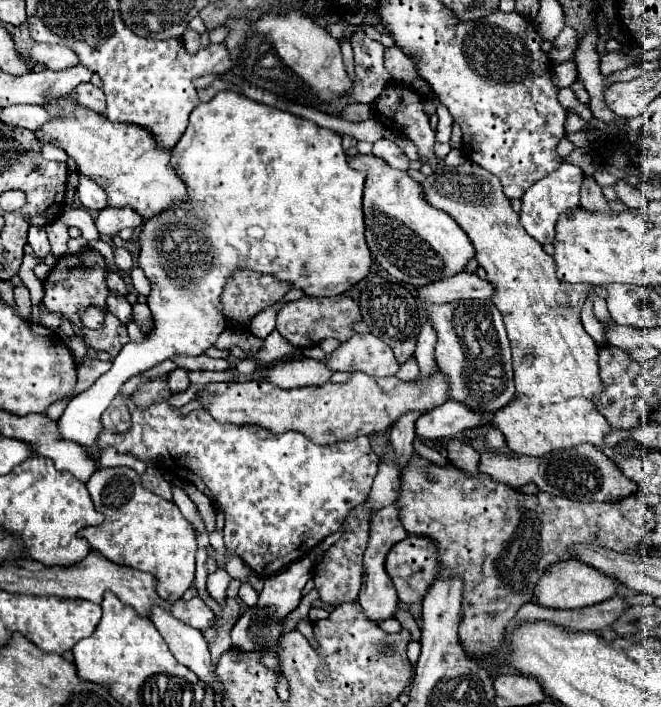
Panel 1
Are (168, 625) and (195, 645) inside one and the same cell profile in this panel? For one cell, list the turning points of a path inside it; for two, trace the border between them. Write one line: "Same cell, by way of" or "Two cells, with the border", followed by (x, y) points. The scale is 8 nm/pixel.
Same cell, by way of (183, 631)

